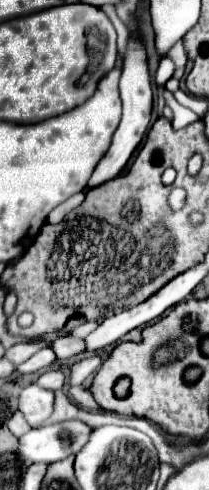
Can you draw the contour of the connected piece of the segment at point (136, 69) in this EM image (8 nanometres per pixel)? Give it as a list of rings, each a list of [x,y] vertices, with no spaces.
[[[131,34],[131,40],[129,40],[119,90],[121,90],[121,100],[123,100],[123,118],[121,118],[119,128],[113,134],[111,148],[107,150],[107,154],[97,164],[95,172],[91,174],[91,178],[87,182],[87,188],[101,186],[103,182],[107,182],[111,178],[117,178],[121,174],[121,170],[129,162],[131,154],[139,146],[139,142],[141,142],[141,138],[143,138],[143,134],[145,134],[145,130],[149,126],[149,120],[151,120],[151,108],[153,108],[151,102],[153,102],[153,98],[151,98],[151,78],[149,78],[149,68],[147,68],[147,56],[145,56],[145,48],[137,42],[135,34]]]

